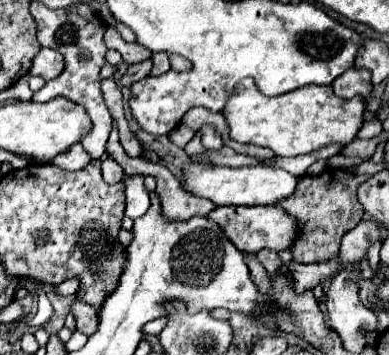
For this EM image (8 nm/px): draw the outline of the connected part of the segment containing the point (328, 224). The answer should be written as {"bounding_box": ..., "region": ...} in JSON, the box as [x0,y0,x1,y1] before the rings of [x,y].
{"bounding_box":[278,167,370,263],"region":[[[326,167],[320,175],[298,177],[294,195],[278,201],[278,205],[298,221],[298,235],[290,247],[294,261],[318,263],[318,261],[326,261],[338,255],[342,235],[354,229],[364,215],[364,209],[358,203],[356,191],[368,179],[370,175],[346,173],[342,169],[332,169],[332,167]]]}

